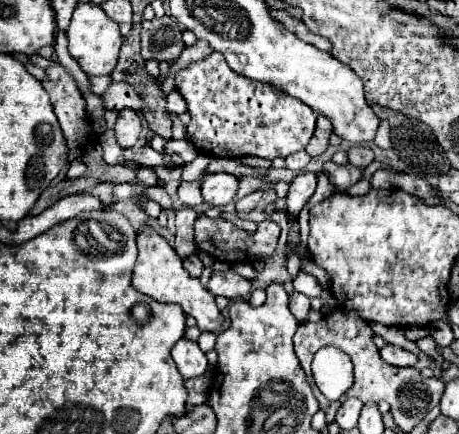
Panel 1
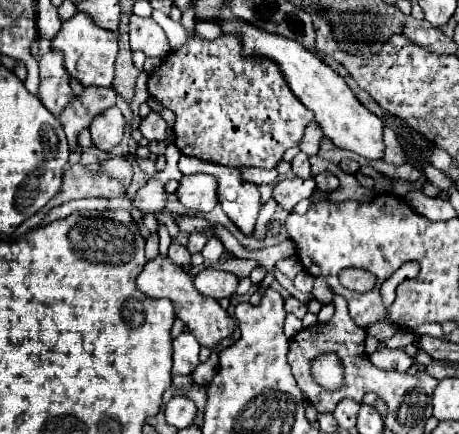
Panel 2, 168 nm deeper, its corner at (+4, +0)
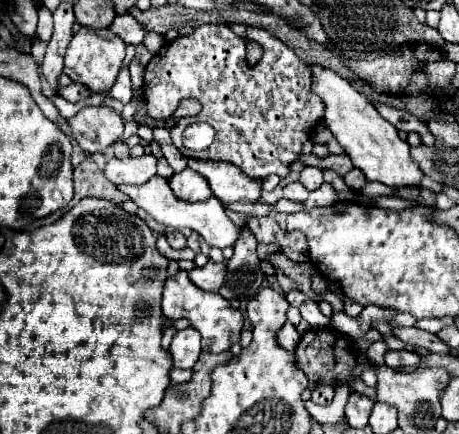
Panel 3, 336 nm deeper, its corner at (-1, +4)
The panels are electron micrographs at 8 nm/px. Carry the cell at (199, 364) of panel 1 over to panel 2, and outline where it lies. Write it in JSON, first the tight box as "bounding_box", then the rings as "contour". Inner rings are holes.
{"bounding_box":[172,331,200,375],"contour":[[[184,331],[182,335],[178,335],[172,343],[174,349],[174,367],[172,367],[172,375],[190,375],[198,361],[198,351],[200,345],[198,341],[194,341],[194,337],[190,335],[190,331]]]}

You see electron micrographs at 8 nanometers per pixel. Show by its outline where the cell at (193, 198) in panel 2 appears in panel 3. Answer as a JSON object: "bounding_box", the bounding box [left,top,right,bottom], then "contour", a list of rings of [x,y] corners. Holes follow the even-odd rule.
{"bounding_box":[169,169,211,201],"contour":[[[185,169],[181,173],[175,173],[169,179],[171,191],[175,193],[175,197],[179,197],[181,201],[205,201],[211,197],[211,189],[207,185],[207,181],[199,175],[193,173],[191,169]]]}

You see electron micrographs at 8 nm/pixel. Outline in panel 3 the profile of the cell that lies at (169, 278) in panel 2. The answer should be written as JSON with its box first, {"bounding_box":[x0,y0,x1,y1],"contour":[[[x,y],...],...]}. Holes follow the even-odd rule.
{"bounding_box":[163,271,243,353],"contour":[[[179,271],[175,277],[165,281],[163,315],[171,321],[187,319],[191,327],[195,327],[201,333],[203,351],[211,353],[227,351],[233,343],[239,343],[239,333],[243,329],[243,315],[237,309],[233,309],[231,303],[223,299],[219,293],[207,293],[203,289],[197,289],[197,285],[193,285],[187,277],[187,271]]]}

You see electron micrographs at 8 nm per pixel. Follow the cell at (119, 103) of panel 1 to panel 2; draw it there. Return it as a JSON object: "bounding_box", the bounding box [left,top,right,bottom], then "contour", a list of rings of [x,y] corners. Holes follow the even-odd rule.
{"bounding_box":[60,87,116,151],"contour":[[[86,87],[80,97],[74,97],[74,101],[62,111],[60,123],[66,131],[70,151],[76,151],[78,135],[82,129],[90,125],[90,121],[102,113],[104,109],[110,109],[116,103],[116,91],[112,87]]]}

